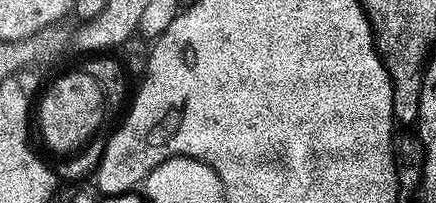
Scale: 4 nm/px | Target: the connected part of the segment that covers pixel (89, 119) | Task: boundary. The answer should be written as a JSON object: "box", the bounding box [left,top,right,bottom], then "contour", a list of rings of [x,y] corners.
{"box":[35,71,107,155],"contour":[[[84,71],[65,73],[41,97],[41,110],[36,110],[35,117],[41,120],[41,137],[57,152],[64,155],[78,149],[92,133],[102,127],[107,102],[101,93],[99,83],[91,79]]]}

